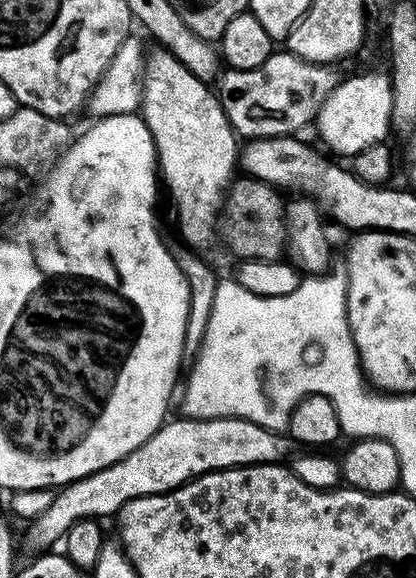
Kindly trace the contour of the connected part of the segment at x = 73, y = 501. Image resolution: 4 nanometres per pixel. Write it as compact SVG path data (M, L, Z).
M181 416L180 421L165 420L142 447L130 451L118 463L102 471L65 485L53 496L50 507L31 522L28 529L28 545L36 551L48 551L55 543L63 542L76 521L87 517L111 518L127 503L139 497L168 493L179 485L185 485L203 473L219 469L233 469L243 465L275 465L293 456L294 442L291 437L274 429L263 429L258 423L250 423L237 417L218 419L194 419Z

